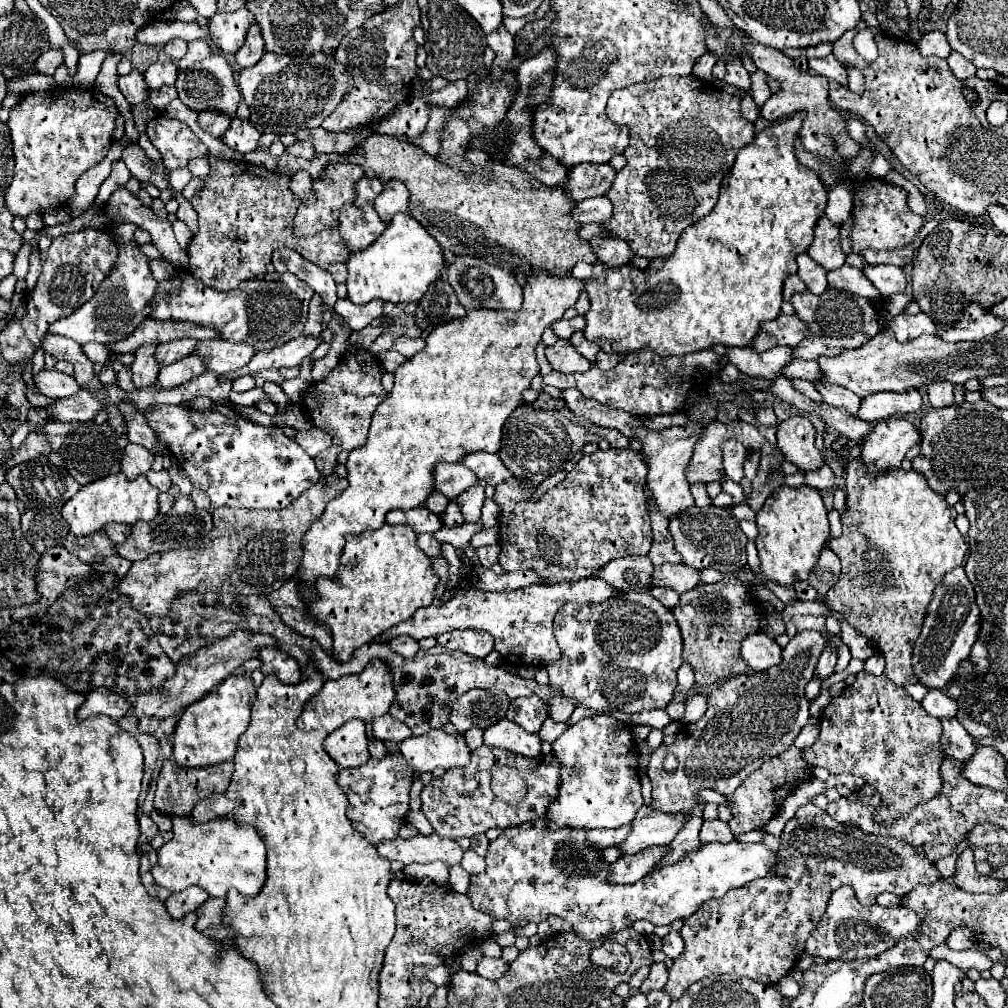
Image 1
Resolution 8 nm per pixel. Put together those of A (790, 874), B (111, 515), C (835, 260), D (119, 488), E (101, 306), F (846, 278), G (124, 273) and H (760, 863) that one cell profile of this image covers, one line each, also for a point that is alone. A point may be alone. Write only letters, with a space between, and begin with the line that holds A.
A
B D
C
E G
F
H

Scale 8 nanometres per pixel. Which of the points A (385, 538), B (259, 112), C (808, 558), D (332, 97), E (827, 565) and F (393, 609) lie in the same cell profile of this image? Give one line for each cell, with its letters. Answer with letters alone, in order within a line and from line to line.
A F
B D
C
E

